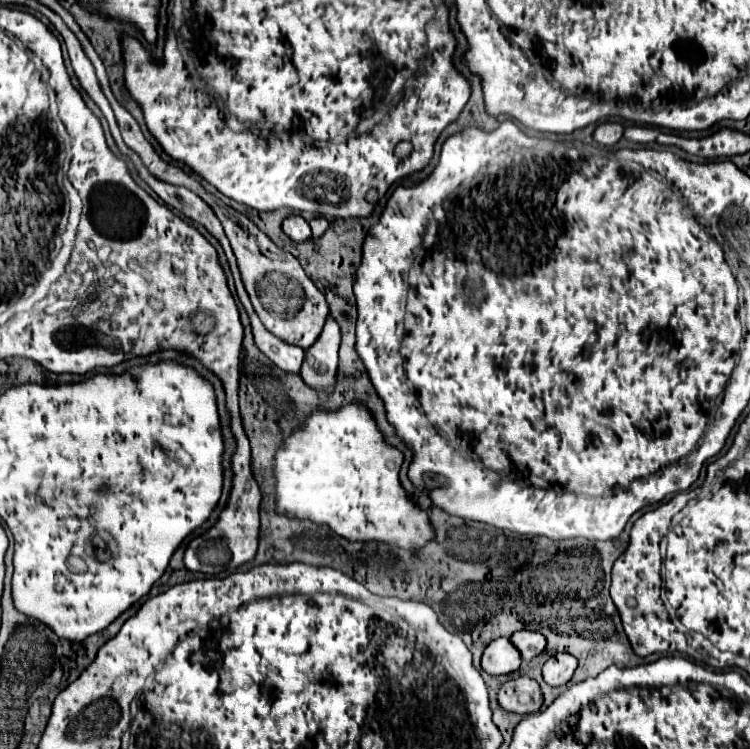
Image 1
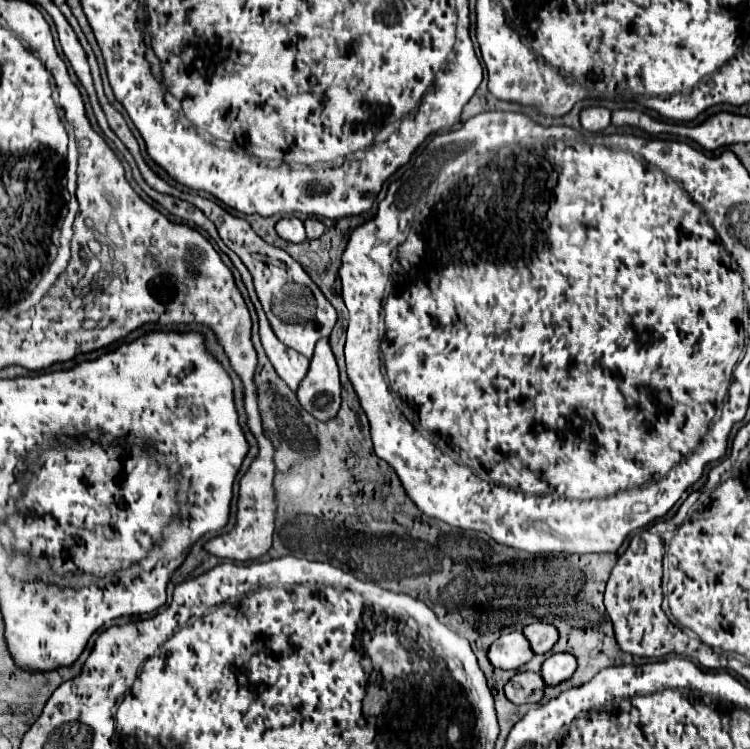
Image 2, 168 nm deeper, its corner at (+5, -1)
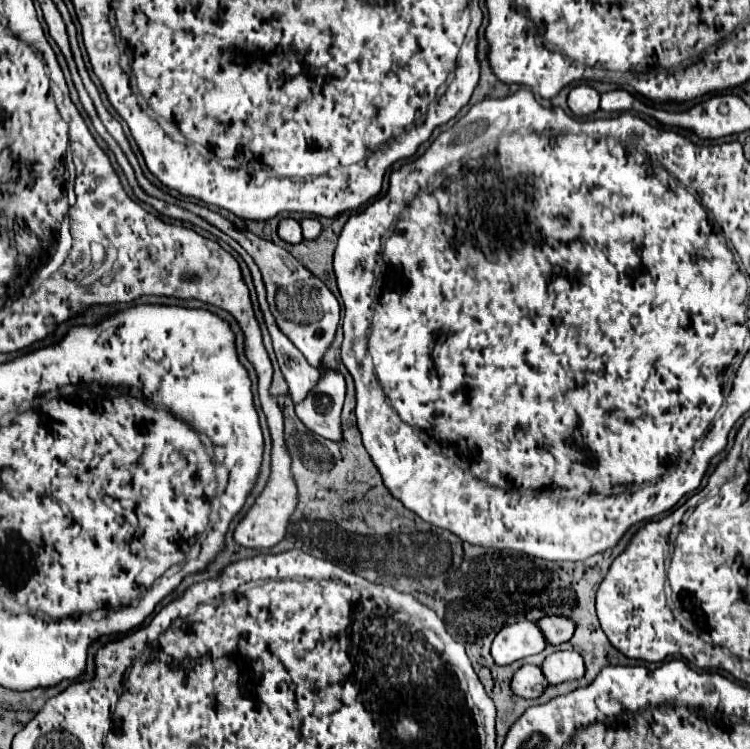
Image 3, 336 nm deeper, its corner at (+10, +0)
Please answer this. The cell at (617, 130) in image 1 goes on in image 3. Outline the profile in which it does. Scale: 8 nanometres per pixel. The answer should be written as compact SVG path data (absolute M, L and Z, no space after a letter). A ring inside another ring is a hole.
M588 85L574 87L568 95L568 107L576 117L588 117L600 109L600 95Z

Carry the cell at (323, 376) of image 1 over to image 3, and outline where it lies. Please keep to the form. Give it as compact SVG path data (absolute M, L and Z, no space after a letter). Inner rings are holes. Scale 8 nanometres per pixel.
M322 369L320 379L308 391L306 399L296 405L300 421L326 439L340 439L340 411L344 403L346 383L344 377L334 369Z

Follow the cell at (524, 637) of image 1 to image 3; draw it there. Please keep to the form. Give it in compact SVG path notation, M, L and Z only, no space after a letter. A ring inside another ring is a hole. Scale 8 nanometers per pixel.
M542 617L540 621L536 621L536 625L540 627L548 645L560 645L574 633L574 623L570 623L570 619L566 617Z

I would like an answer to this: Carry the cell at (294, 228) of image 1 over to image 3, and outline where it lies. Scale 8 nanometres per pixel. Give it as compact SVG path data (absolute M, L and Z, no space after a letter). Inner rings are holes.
M286 217L280 221L278 225L278 235L280 239L284 239L286 243L300 243L302 241L302 229L300 223L292 217Z

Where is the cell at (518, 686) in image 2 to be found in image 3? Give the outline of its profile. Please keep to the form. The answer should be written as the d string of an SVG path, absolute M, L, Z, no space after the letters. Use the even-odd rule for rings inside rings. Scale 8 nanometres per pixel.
M522 665L514 673L510 687L512 687L514 695L518 695L518 697L538 699L544 693L544 689L548 687L548 683L546 683L540 667L536 667L536 665Z

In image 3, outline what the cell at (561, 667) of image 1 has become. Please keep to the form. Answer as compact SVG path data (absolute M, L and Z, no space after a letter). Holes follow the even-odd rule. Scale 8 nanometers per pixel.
M554 651L542 663L542 673L550 685L558 685L584 675L584 661L576 651Z

